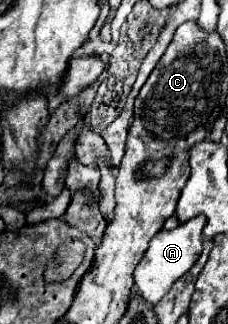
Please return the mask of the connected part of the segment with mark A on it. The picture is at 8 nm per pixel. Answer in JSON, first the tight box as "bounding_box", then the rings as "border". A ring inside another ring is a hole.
{"bounding_box":[134,216,204,306],"border":[[[196,216],[184,224],[180,224],[174,230],[160,230],[154,240],[150,242],[150,248],[146,250],[144,258],[134,270],[134,282],[138,292],[144,296],[146,302],[156,306],[162,296],[172,288],[174,280],[184,276],[196,262],[196,256],[202,252],[202,228],[204,228],[204,216]]]}

